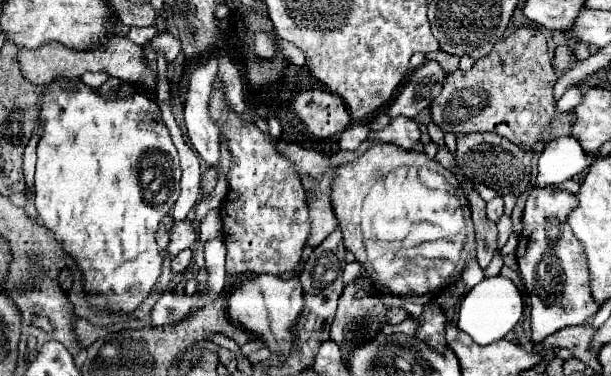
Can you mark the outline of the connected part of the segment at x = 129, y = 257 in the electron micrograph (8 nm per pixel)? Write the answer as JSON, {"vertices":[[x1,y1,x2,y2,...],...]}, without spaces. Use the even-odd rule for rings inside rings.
{"vertices":[[57,76,39,100,43,132,37,142,35,170,37,222,51,230,65,252,77,260,93,306,133,312,157,284,163,256,155,244,155,232,181,192,179,154,161,120,161,110,143,92,111,100,99,88,87,86,81,78,67,76]]}

